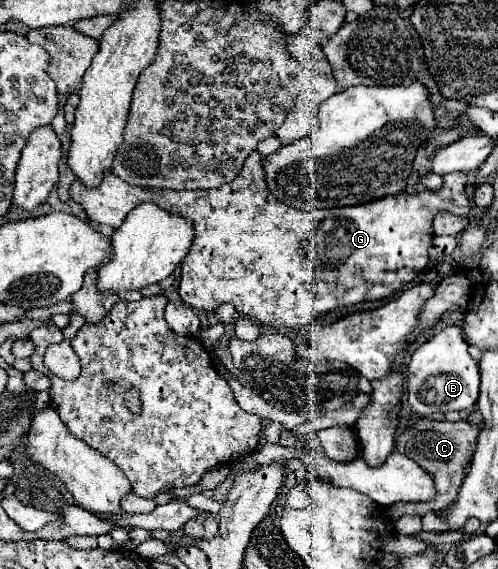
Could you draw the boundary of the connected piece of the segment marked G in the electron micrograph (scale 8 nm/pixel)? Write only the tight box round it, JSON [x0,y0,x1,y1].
[69,153,469,331]

